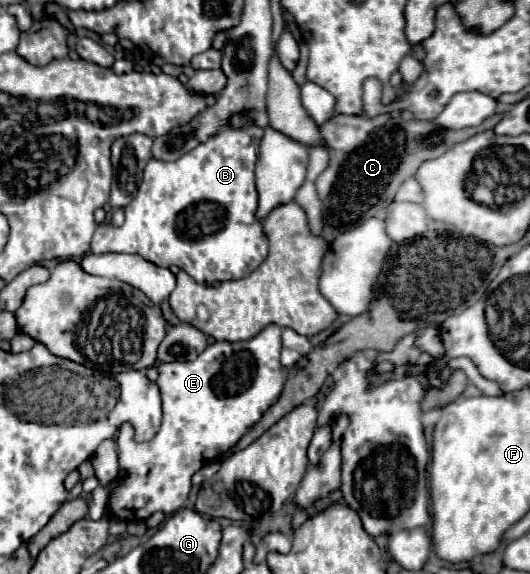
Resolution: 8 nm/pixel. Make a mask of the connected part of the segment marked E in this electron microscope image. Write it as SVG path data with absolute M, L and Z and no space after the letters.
M269 324L257 336L245 342L213 342L193 362L159 364L159 376L155 382L163 396L163 424L157 436L149 442L135 442L133 432L119 432L119 474L115 478L115 488L107 498L107 512L111 514L111 518L121 522L139 522L149 518L157 510L171 516L177 508L181 508L191 490L191 476L201 466L217 462L219 456L231 450L239 442L239 438L245 436L261 420L261 414L265 414L265 410L281 396L285 376L281 370L279 352L281 328Z

